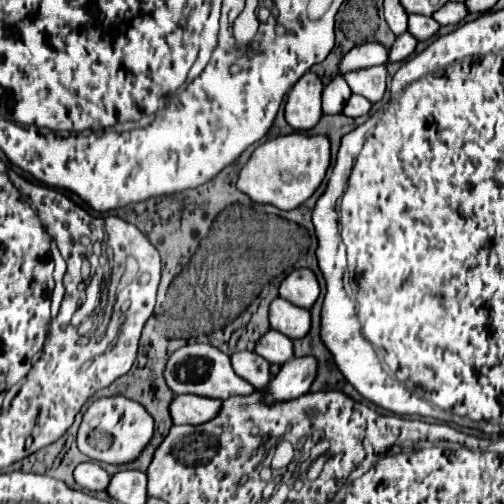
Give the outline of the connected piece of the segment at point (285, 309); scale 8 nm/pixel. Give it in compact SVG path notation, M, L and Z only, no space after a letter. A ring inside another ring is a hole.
M274 298L268 308L268 322L270 322L270 328L294 340L308 334L310 312L286 302L284 298Z

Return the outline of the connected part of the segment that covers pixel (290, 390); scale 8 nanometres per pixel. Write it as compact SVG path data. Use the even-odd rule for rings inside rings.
M312 356L292 358L282 364L280 372L262 388L264 404L276 404L284 400L294 400L308 392L312 380L316 376L316 360Z

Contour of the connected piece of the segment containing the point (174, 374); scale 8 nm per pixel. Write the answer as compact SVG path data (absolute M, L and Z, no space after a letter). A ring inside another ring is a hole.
M188 344L184 348L178 348L166 360L164 380L174 394L196 394L196 396L218 398L218 400L226 400L230 396L246 396L254 392L254 386L250 386L232 370L230 356L226 356L224 352L220 352L210 344Z

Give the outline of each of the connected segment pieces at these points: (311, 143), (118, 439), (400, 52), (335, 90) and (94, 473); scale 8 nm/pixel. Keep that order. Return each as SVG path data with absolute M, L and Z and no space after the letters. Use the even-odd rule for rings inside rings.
M300 132L278 136L258 146L246 166L238 176L238 190L250 196L256 204L272 204L280 210L294 210L304 204L314 190L324 180L324 174L330 166L330 142L326 136L306 136ZM282 174L290 174L290 180L284 180Z
M124 396L96 398L82 416L76 444L80 452L92 460L108 464L126 464L136 460L136 456L150 442L152 432L154 432L154 420L138 402L128 400Z
M404 32L392 44L392 48L388 52L388 62L402 62L402 60L406 60L414 52L414 48L416 48L416 38L410 32Z
M336 76L322 92L322 114L340 114L350 96L352 92L346 80L342 76Z
M84 462L84 464L78 464L78 468L74 470L74 480L86 488L86 490L106 490L108 482L110 482L110 476L106 474L104 468L100 468L98 464L94 462Z

